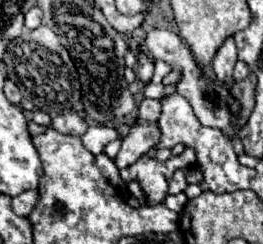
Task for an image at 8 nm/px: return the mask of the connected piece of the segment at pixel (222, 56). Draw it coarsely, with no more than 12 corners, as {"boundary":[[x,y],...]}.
{"boundary":[[234,38],[224,40],[214,56],[216,78],[234,82],[236,60]]}

